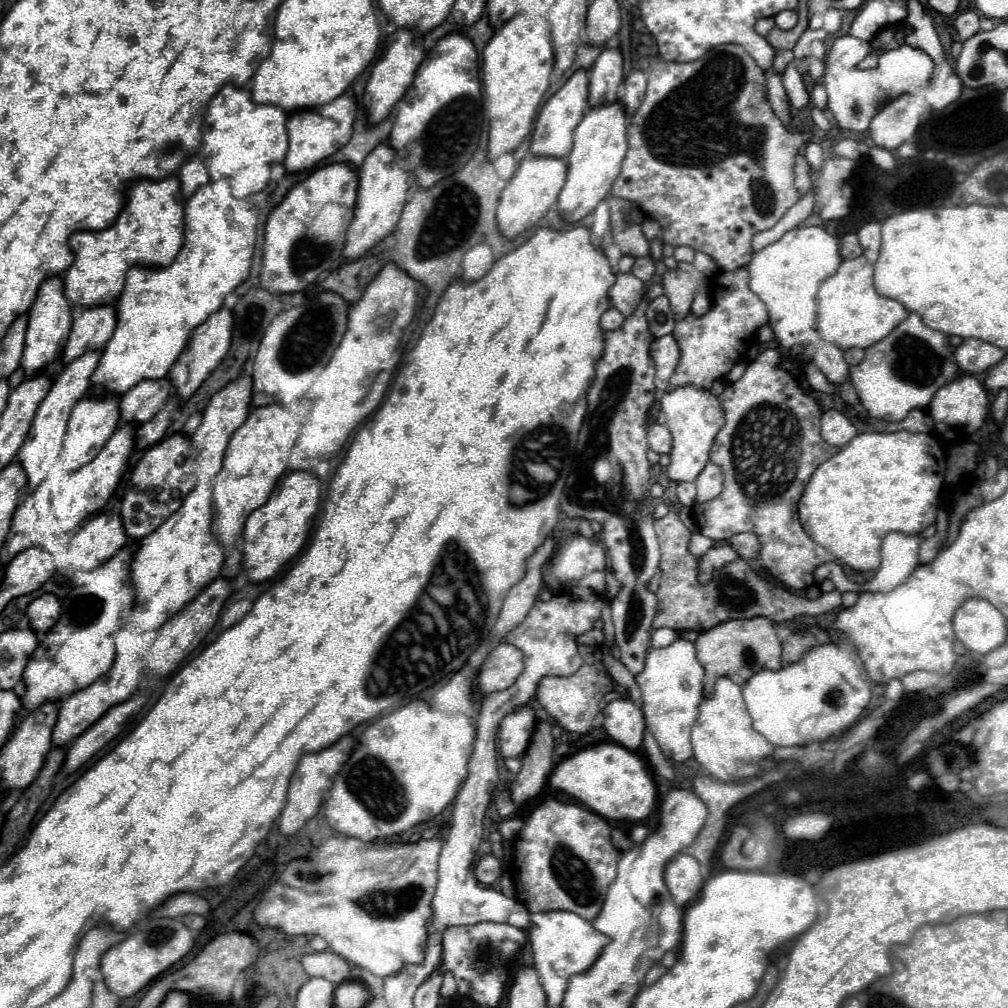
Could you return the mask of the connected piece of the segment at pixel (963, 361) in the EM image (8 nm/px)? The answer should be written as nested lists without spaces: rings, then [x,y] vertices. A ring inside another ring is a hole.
[[[965,339],[955,349],[955,361],[961,371],[973,375],[973,373],[983,373],[989,367],[997,365],[1005,353],[1007,353],[1005,349],[999,349],[981,339]]]

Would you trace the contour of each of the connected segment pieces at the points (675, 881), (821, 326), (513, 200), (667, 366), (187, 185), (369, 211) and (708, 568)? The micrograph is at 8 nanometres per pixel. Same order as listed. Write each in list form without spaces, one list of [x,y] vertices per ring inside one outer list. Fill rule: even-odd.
[[[679,853],[665,867],[665,883],[675,905],[687,907],[691,901],[699,897],[703,885],[703,877],[699,873],[699,861],[691,855]]]
[[[847,233],[841,239],[843,261],[839,271],[825,279],[817,293],[817,331],[823,341],[841,349],[861,347],[867,349],[887,337],[895,325],[907,317],[907,309],[893,299],[887,299],[875,291],[875,263],[869,263],[861,253],[861,245],[855,233]],[[861,255],[861,257],[859,257]],[[855,257],[855,259],[853,259]]]
[[[525,157],[513,175],[513,179],[507,183],[507,187],[501,193],[499,205],[497,205],[497,225],[505,239],[513,239],[523,231],[529,231],[535,227],[541,217],[555,205],[559,197],[559,189],[563,189],[563,181],[567,175],[567,165],[563,159],[555,157]]]
[[[673,335],[667,337],[659,337],[657,341],[653,341],[651,345],[651,359],[655,363],[655,387],[659,391],[667,391],[669,389],[669,377],[679,361],[679,347],[677,341],[673,339]]]
[[[189,157],[185,161],[185,165],[177,171],[177,179],[181,183],[181,191],[183,191],[185,199],[189,199],[199,187],[209,183],[207,169],[205,169],[203,161],[199,161],[199,157]]]
[[[387,143],[377,145],[365,157],[357,173],[359,173],[357,203],[355,203],[353,219],[347,227],[347,239],[343,247],[343,259],[347,263],[361,259],[371,247],[375,247],[395,229],[407,201],[407,191],[409,191],[409,175],[395,163],[395,153],[391,153],[391,147]]]
[[[719,545],[719,547],[711,547],[703,559],[701,559],[701,571],[699,571],[699,581],[711,581],[713,571],[721,569],[727,561],[733,561],[735,557],[739,557],[729,545]]]

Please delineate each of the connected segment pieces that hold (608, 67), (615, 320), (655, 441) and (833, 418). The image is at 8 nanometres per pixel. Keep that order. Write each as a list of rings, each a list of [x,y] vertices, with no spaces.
[[[603,49],[589,71],[589,105],[609,105],[617,101],[617,89],[623,81],[623,57],[619,49]]]
[[[611,307],[611,309],[607,309],[607,311],[603,313],[603,317],[601,317],[601,329],[603,329],[603,331],[619,329],[619,325],[623,325],[623,321],[625,321],[625,317],[623,317],[615,307]]]
[[[653,423],[649,427],[649,445],[659,455],[671,453],[671,433],[669,433],[669,429],[665,425]]]
[[[829,409],[829,413],[823,415],[823,421],[821,421],[821,437],[829,445],[841,447],[847,441],[851,441],[851,437],[855,437],[855,435],[857,435],[857,427],[841,411]]]

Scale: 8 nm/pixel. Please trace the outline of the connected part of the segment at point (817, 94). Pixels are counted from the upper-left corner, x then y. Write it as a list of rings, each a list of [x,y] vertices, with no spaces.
[[[821,83],[813,85],[813,89],[811,89],[811,103],[815,107],[823,107],[825,109],[825,105],[827,105],[827,93],[825,93],[825,87]]]

